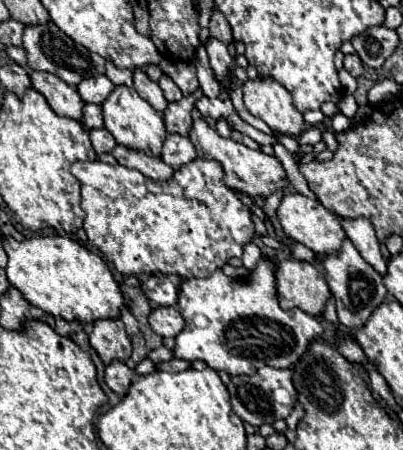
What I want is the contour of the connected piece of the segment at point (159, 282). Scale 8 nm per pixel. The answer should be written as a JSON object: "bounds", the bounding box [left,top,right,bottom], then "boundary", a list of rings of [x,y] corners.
{"bounds":[142,274,186,306],"boundary":[[[154,274],[146,282],[142,282],[142,290],[150,302],[156,306],[176,306],[178,304],[178,290],[180,284],[186,282],[182,276],[164,276]]]}

